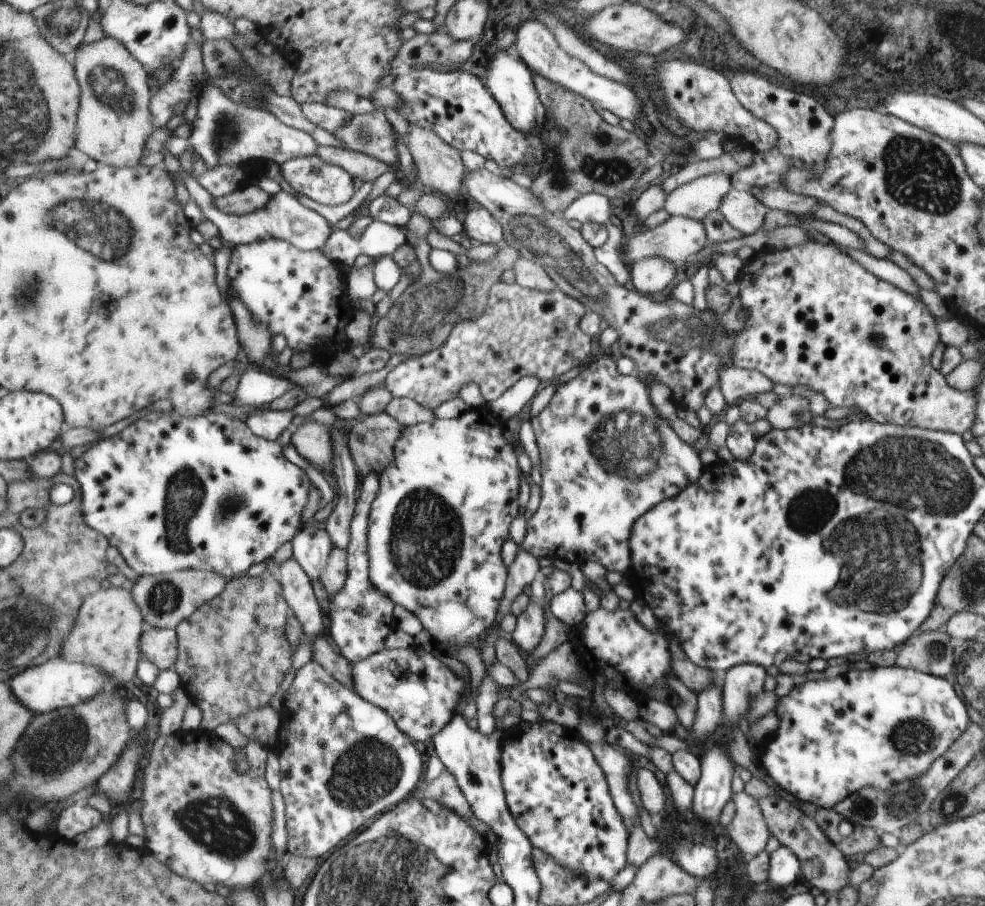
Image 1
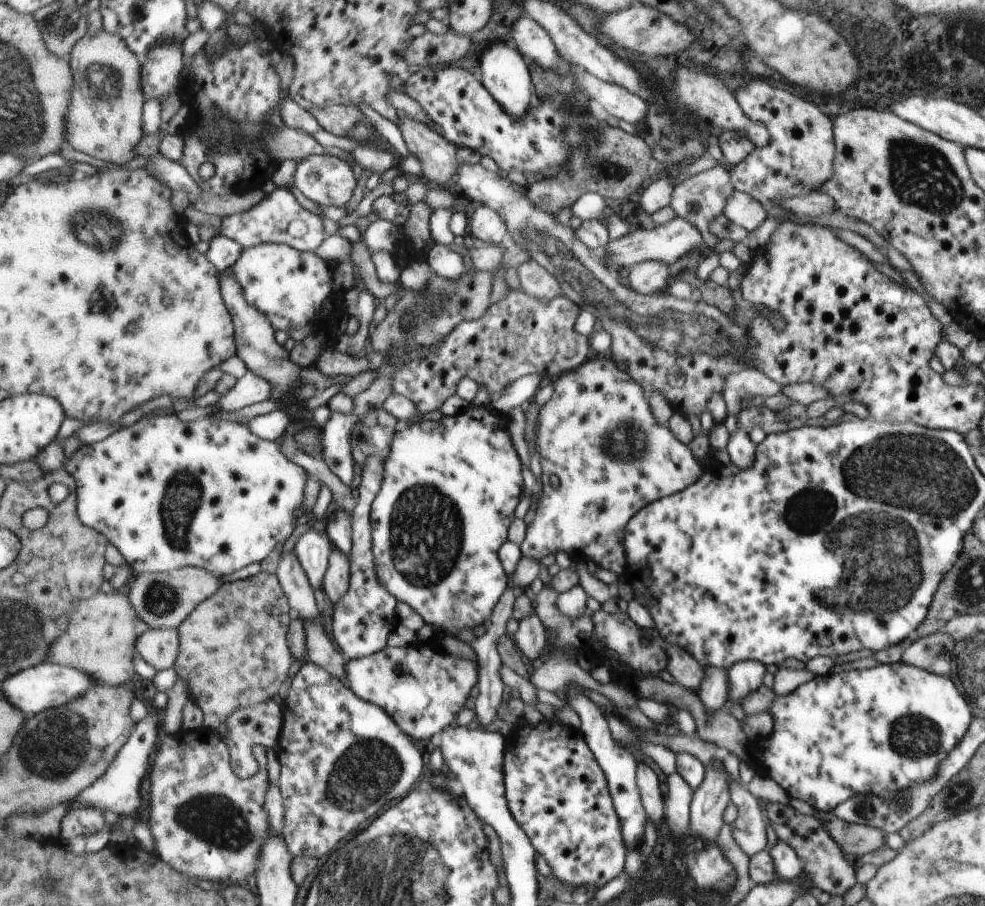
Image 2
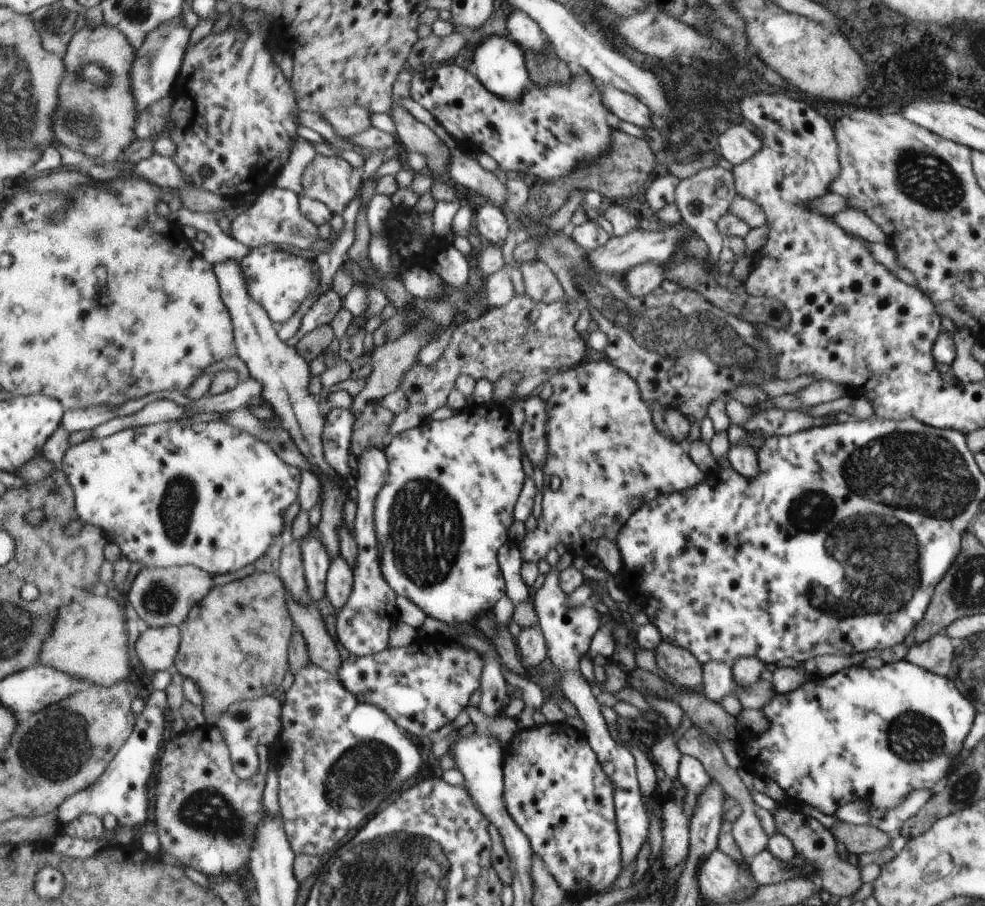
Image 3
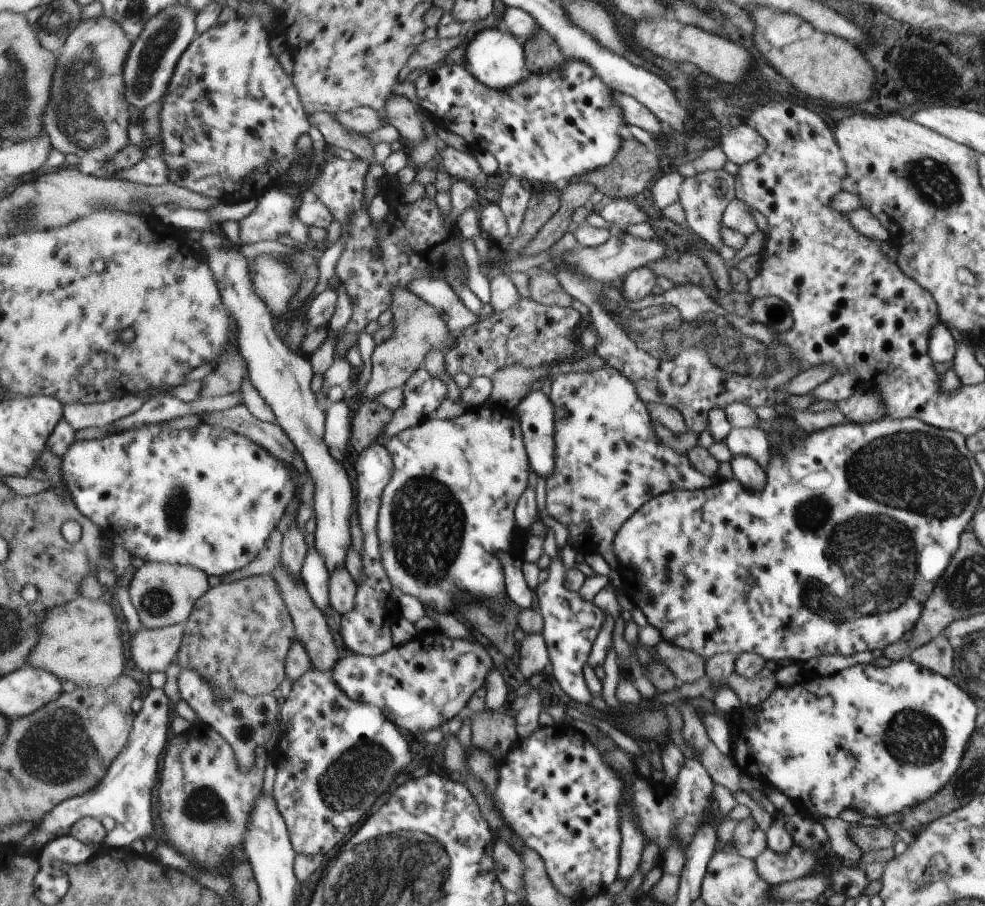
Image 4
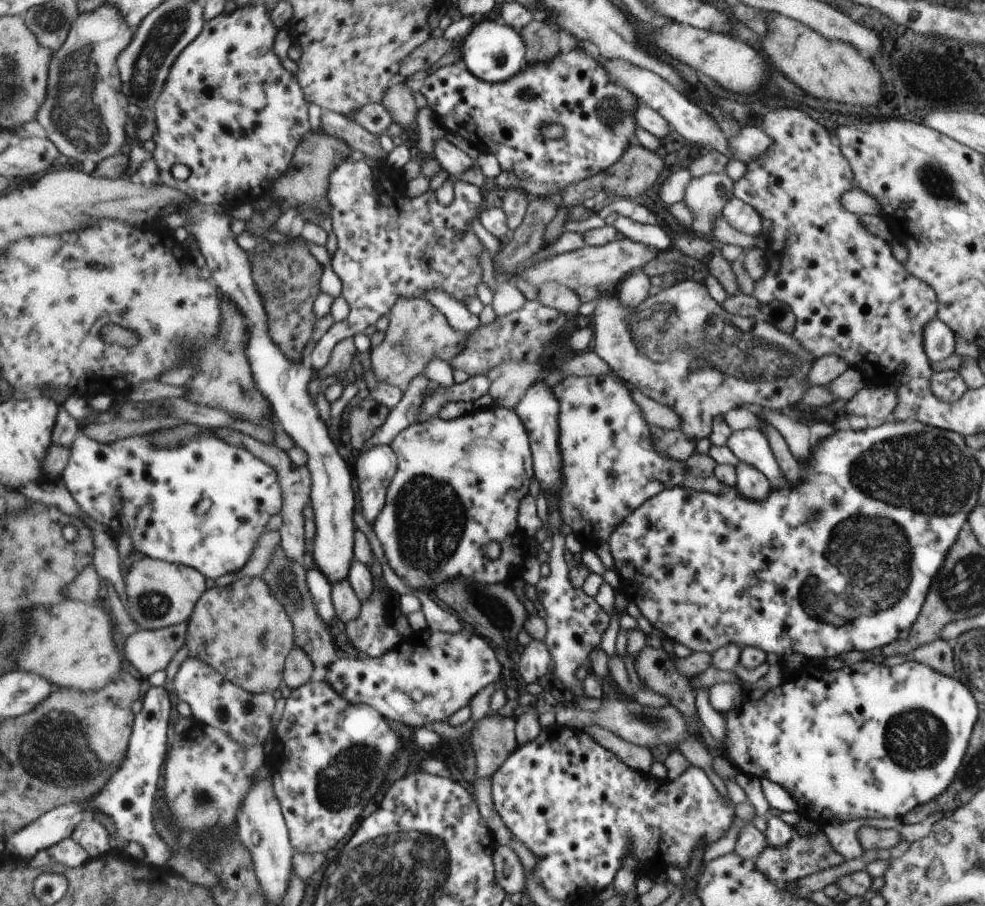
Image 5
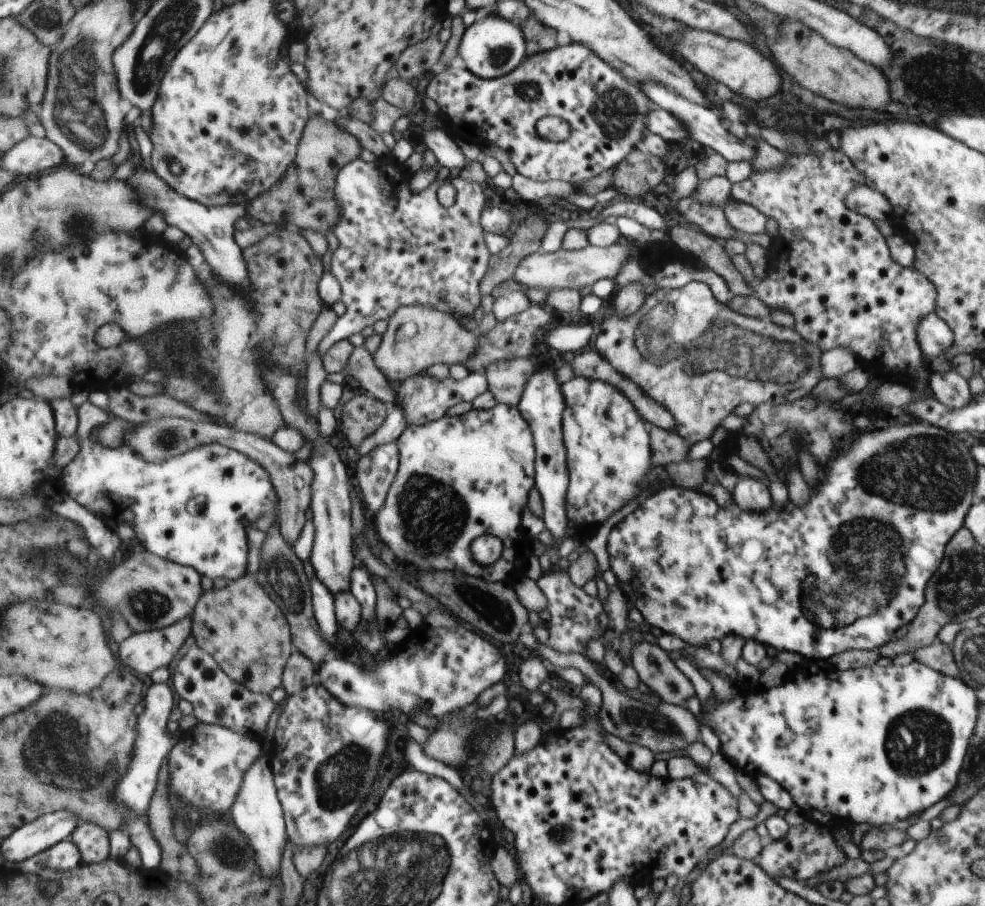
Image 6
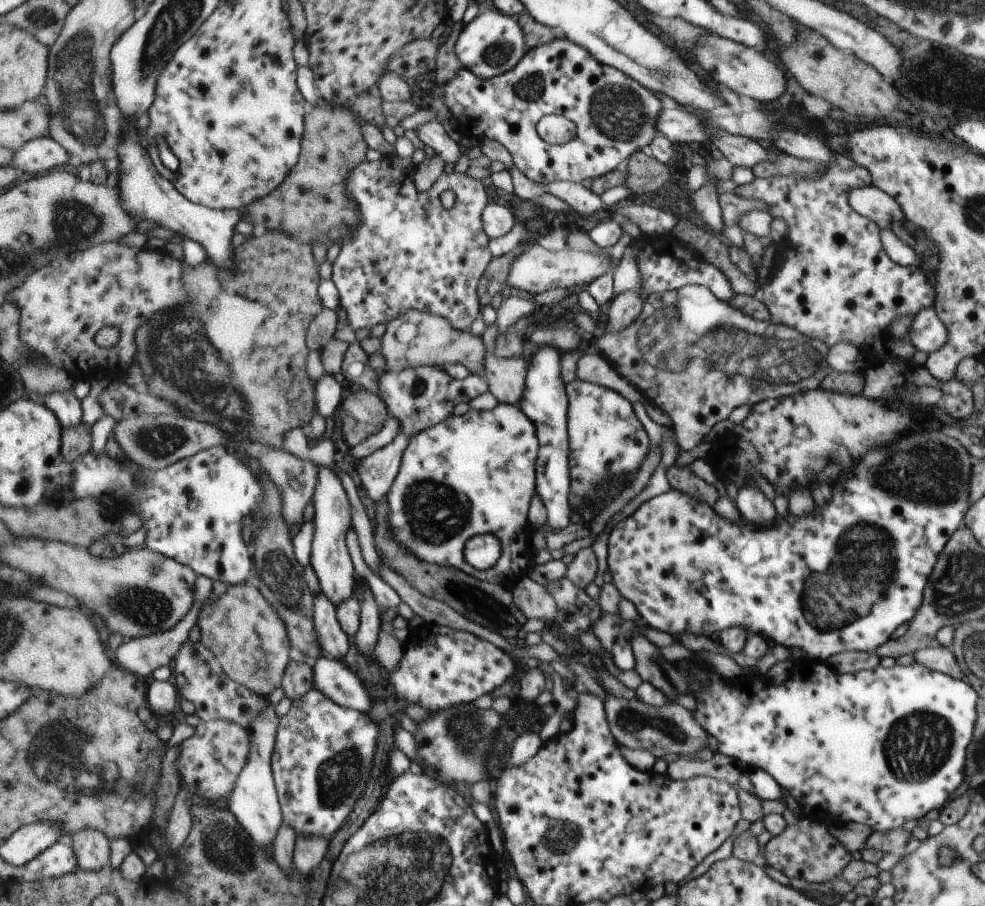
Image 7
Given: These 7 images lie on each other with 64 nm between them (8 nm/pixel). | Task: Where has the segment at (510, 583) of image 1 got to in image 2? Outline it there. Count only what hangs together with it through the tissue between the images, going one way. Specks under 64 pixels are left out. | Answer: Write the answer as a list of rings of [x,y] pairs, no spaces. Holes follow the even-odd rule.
[[[524,557],[519,561],[517,570],[514,572],[512,583],[508,586],[507,591],[500,598],[499,604],[495,607],[495,612],[490,621],[483,627],[483,633],[477,635],[475,640],[472,640],[471,647],[476,653],[478,668],[478,696],[474,698],[474,711],[476,712],[476,718],[480,723],[480,728],[485,730],[492,720],[497,716],[498,708],[500,704],[507,699],[509,689],[507,689],[500,678],[500,668],[503,666],[501,658],[497,650],[497,644],[501,638],[506,635],[506,624],[513,614],[513,605],[516,598],[519,595],[518,590],[522,593],[524,590],[528,590],[539,576],[540,562],[528,559]]]

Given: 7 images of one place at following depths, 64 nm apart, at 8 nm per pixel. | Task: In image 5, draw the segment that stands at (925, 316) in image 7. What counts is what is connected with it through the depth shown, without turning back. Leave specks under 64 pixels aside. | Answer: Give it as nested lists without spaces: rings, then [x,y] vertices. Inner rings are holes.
[[[939,318],[928,322],[924,328],[924,348],[927,351],[928,358],[932,362],[940,362],[946,360],[954,353],[956,346],[955,332],[946,326]]]

